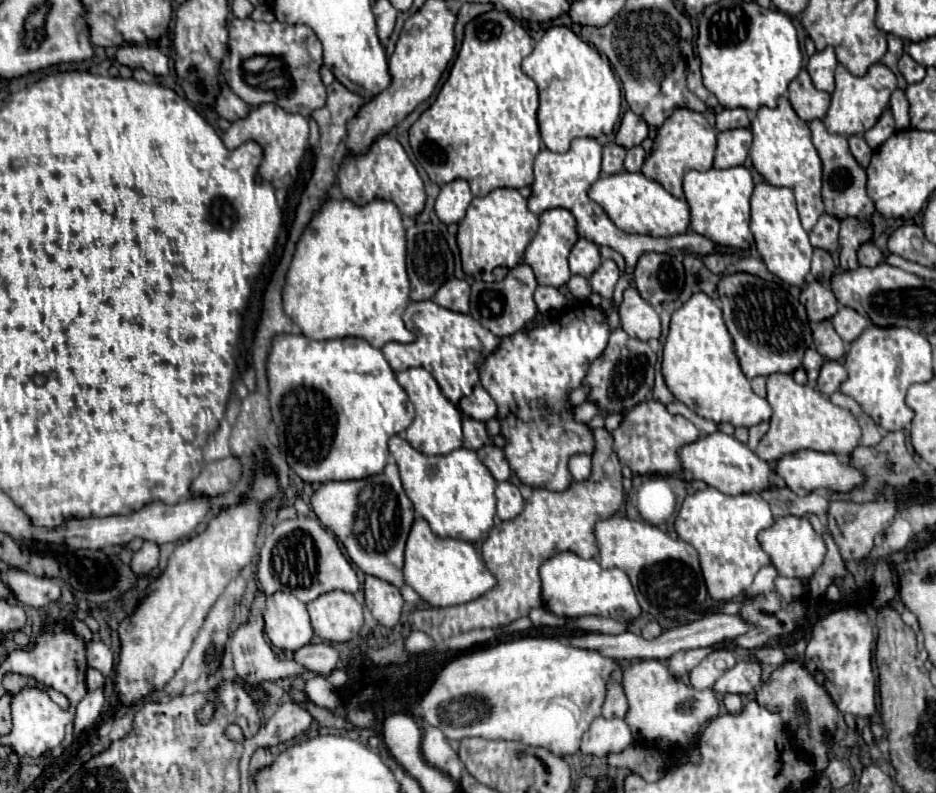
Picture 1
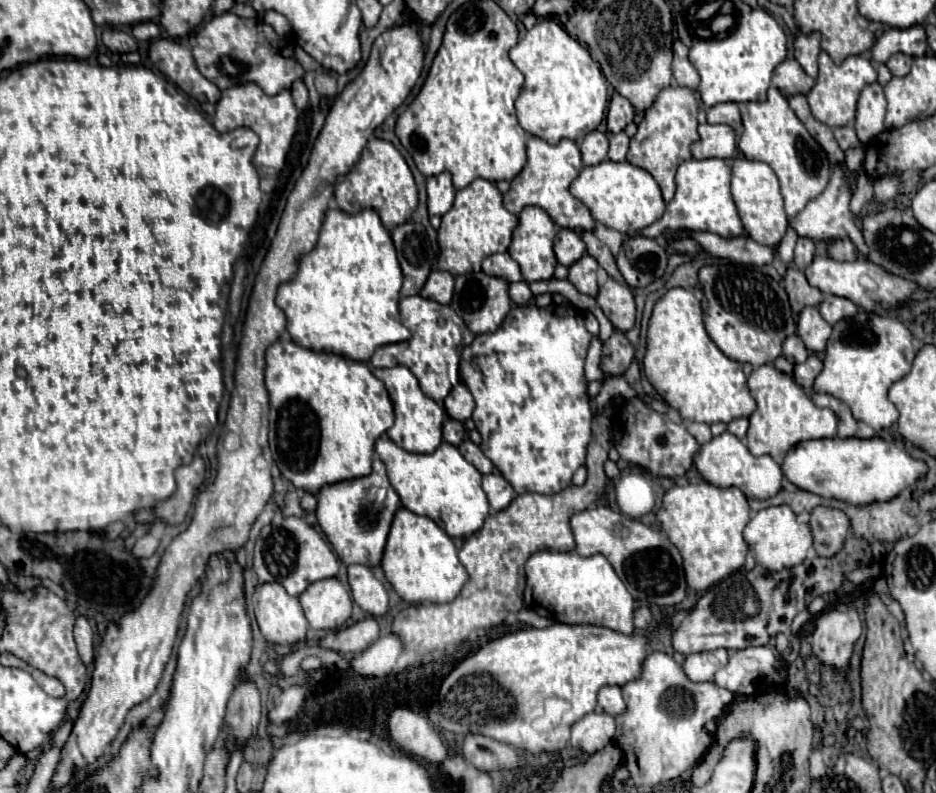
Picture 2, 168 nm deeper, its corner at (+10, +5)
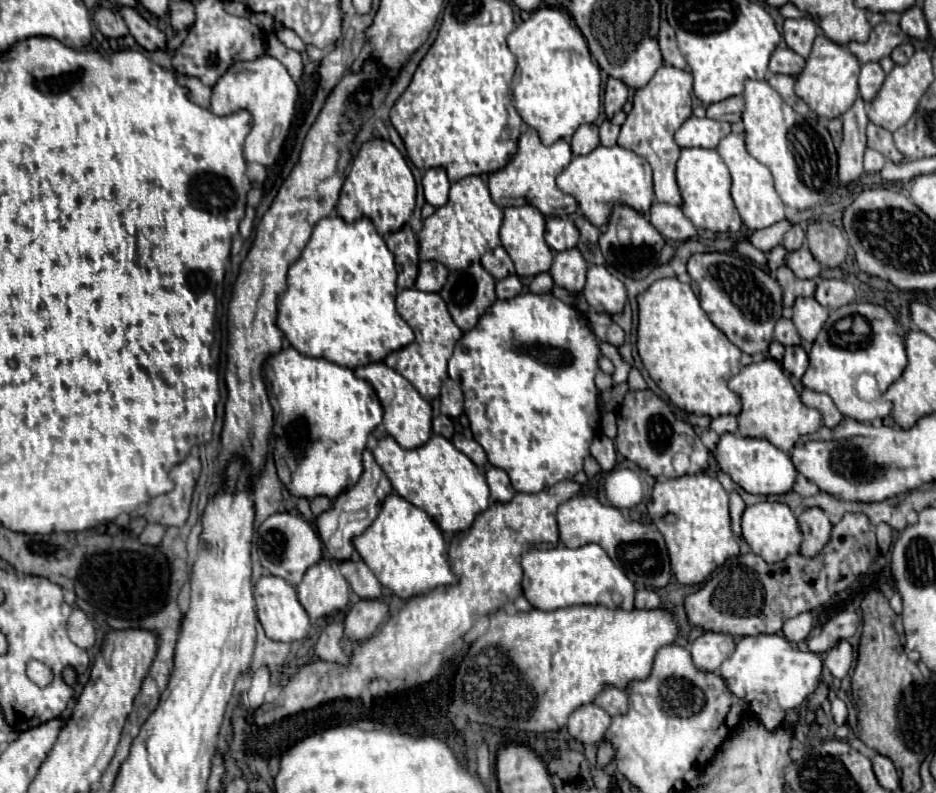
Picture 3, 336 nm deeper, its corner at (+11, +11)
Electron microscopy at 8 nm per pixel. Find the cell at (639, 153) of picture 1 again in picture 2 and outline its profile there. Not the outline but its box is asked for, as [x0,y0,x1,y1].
[608,132,630,162]

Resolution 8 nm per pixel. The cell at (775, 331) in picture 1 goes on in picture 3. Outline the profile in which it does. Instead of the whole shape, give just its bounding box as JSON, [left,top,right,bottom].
[687,252,781,356]

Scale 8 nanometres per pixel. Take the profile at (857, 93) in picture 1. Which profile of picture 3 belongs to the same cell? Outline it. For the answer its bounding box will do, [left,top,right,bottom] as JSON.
[795,34,859,118]

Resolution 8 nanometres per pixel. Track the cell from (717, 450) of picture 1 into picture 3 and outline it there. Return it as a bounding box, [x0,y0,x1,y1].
[717,434,797,496]

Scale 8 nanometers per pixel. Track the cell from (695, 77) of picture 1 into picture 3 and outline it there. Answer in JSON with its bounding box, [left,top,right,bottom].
[659,20,687,68]

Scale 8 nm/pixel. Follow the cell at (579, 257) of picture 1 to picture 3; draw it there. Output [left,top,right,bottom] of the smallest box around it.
[545,216,579,252]

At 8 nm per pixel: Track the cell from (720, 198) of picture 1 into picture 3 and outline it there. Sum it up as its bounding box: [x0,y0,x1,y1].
[677,148,741,232]

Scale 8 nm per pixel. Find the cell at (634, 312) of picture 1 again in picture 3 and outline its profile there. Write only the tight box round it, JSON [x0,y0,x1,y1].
[583,266,627,314]

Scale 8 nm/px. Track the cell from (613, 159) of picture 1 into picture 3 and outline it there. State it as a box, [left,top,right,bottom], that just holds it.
[571,124,599,156]

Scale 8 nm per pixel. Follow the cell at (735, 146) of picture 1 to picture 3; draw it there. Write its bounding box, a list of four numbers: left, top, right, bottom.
[675,118,731,148]

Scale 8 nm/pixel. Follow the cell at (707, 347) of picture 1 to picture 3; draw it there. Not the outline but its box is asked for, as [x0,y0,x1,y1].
[637,278,741,416]

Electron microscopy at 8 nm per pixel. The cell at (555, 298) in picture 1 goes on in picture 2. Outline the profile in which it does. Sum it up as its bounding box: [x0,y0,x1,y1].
[510,280,534,306]

